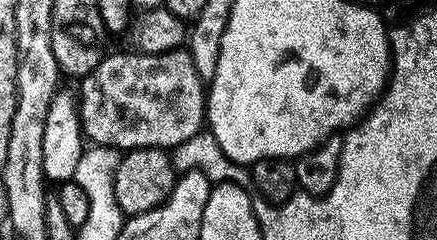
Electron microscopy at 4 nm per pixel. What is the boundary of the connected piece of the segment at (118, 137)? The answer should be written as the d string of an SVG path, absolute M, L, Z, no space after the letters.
M182 46L166 53L144 53L130 50L130 52L114 52L111 56L110 53L103 55L102 60L96 66L96 70L92 70L87 76L81 77L80 84L82 84L82 89L79 87L76 95L78 98L78 113L82 119L82 134L94 146L109 146L119 150L129 150L131 148L165 148L173 150L184 142L188 142L188 138L192 138L197 132L203 131L204 125L208 120L207 85L200 74L196 72L196 66L190 57L189 51Z

